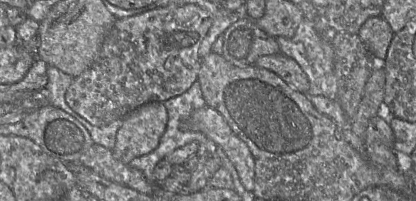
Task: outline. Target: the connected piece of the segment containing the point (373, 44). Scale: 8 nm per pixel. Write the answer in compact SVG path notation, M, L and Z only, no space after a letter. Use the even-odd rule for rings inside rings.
M381 16L368 18L358 31L358 36L376 62L383 62L393 39L394 32Z

